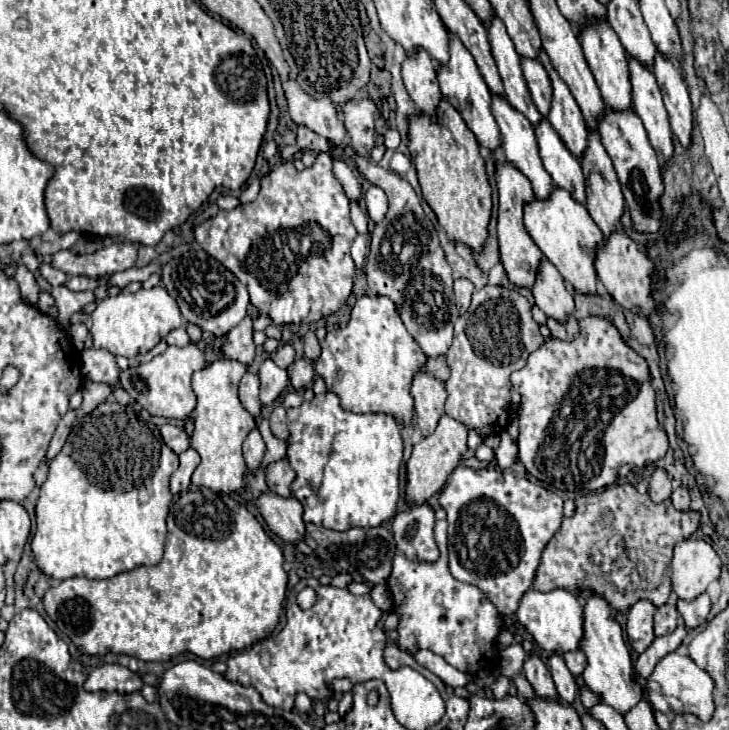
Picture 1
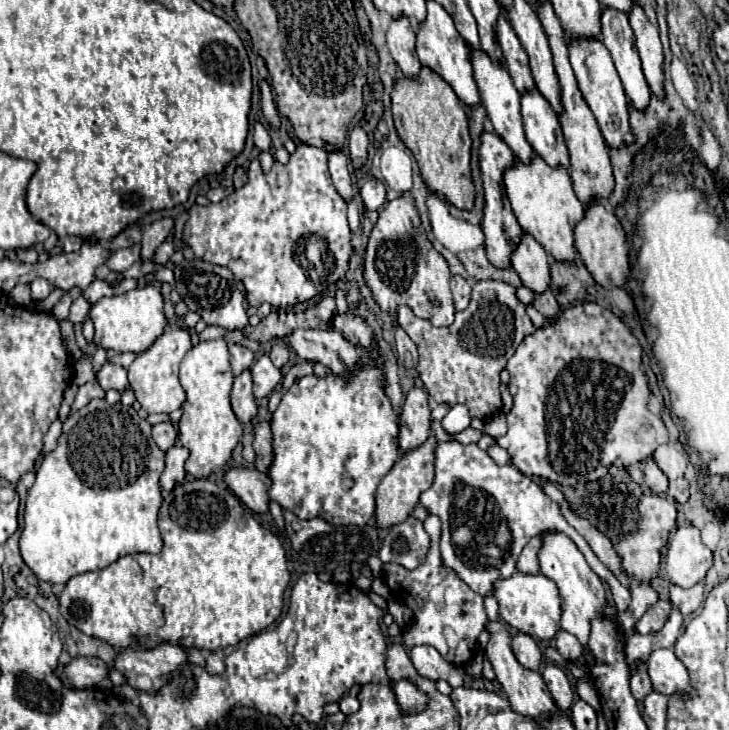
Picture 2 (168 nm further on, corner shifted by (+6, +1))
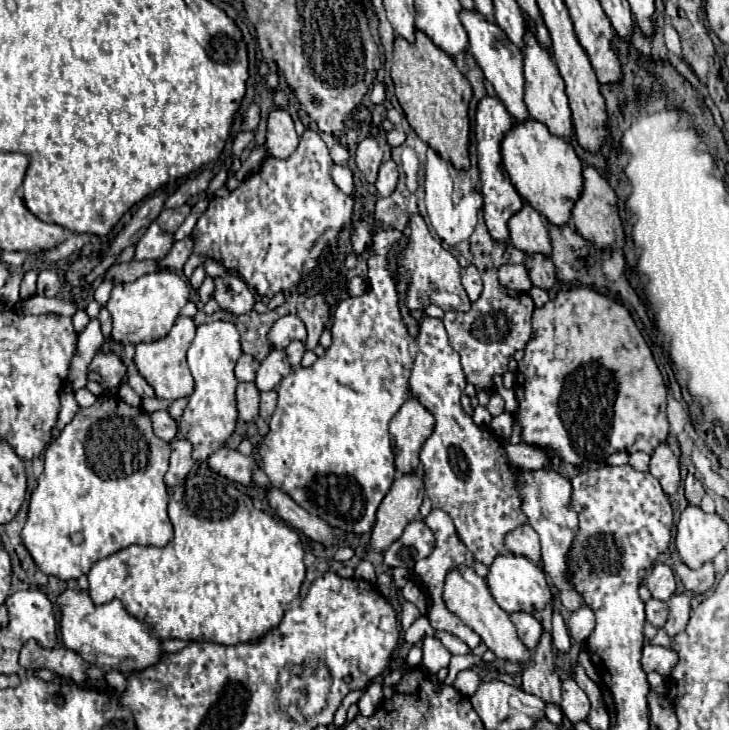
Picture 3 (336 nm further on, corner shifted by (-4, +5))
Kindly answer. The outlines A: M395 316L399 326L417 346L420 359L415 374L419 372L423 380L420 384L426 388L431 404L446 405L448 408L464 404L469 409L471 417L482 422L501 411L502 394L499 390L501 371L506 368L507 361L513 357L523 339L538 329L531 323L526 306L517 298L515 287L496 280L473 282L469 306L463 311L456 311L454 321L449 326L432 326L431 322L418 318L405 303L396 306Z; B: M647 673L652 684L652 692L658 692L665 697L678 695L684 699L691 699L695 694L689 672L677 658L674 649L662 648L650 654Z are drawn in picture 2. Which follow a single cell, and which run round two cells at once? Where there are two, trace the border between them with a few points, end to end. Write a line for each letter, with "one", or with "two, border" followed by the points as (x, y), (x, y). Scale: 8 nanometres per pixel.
A: one
B: one

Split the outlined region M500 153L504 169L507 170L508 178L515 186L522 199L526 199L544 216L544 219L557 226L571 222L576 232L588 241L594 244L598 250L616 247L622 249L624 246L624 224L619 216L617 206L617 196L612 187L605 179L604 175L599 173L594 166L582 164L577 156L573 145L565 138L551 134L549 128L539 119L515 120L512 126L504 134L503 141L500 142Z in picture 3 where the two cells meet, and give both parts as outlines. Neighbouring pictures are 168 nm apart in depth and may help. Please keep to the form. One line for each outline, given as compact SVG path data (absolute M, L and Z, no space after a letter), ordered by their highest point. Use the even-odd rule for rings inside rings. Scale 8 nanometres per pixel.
M530 117L512 123L500 142L500 153L508 178L522 199L531 203L551 224L562 226L571 222L572 203L583 191L583 164L570 141L551 134L543 122Z
M583 164L583 191L580 191L579 198L576 198L575 203L571 207L571 225L576 232L588 241L594 244L598 250L616 247L622 249L624 246L624 224L619 216L617 206L617 196L612 187L605 179L604 175L599 173L594 166Z

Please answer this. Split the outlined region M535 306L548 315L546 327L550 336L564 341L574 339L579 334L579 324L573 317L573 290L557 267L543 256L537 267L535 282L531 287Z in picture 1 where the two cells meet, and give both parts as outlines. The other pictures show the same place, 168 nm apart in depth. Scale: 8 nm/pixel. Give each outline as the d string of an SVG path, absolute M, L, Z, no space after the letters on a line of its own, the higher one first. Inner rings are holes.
M543 256L537 267L535 282L531 287L535 306L539 307L545 315L565 323L567 317L574 309L573 290L557 267Z
M570 314L565 323L559 323L557 319L547 318L546 327L550 330L550 336L564 341L574 339L579 334L579 324L577 319Z

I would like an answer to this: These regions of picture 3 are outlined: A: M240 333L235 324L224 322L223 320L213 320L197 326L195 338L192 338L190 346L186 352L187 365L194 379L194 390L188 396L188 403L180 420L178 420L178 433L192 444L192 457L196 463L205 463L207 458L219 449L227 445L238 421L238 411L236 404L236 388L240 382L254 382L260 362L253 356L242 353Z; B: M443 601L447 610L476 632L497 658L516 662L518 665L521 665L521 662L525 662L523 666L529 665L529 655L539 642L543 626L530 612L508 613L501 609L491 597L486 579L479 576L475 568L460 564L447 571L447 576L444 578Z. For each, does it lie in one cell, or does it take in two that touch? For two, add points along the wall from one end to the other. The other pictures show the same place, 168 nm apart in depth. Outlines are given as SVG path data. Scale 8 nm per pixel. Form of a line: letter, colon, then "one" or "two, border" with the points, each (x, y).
A: two, border (242, 353), (236, 360), (233, 371), (238, 382)
B: two, border (509, 613), (508, 618), (514, 626), (518, 639), (530, 652)

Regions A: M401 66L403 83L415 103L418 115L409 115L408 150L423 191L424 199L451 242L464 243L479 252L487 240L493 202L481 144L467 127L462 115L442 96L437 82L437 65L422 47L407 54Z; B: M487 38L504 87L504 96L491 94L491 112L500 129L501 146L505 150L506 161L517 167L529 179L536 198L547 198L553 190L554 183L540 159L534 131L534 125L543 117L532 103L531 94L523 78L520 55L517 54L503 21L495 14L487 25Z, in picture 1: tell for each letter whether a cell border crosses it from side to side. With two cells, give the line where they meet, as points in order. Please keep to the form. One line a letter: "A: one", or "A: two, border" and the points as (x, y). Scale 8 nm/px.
A: two, border (442, 96), (433, 115), (422, 111), (419, 113)
B: two, border (504, 96), (518, 110), (533, 126)

